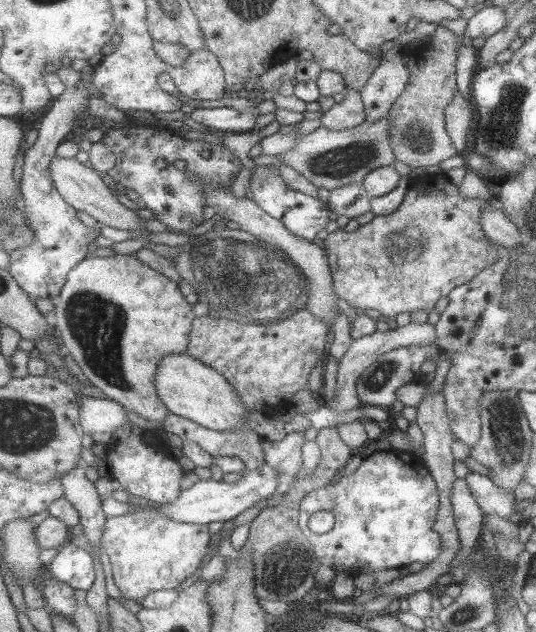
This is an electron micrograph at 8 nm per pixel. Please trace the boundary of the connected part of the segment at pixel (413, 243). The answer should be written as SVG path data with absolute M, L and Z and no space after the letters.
M444 171L441 174L424 174L423 178L413 180L412 185L410 185L408 191L406 191L406 195L404 195L404 199L402 199L402 203L400 203L400 206L394 213L376 215L369 223L360 225L355 231L348 232L344 229L338 229L332 231L332 233L323 234L324 250L327 253L328 265L330 265L332 276L332 285L337 297L344 299L344 301L353 308L359 307L362 310L376 310L382 315L381 318L384 320L384 323L388 323L388 329L391 330L396 328L395 317L398 313L402 313L403 311L418 311L418 309L428 313L434 308L435 301L438 301L440 297L447 296L448 292L453 287L458 287L470 281L478 272L494 264L494 261L498 260L498 257L500 257L501 252L495 250L494 247L488 243L488 239L484 236L484 233L482 233L480 225L480 211L484 210L486 206L490 206L491 202L486 201L486 199L467 199L460 193L461 192L458 191L458 186L450 183Z

